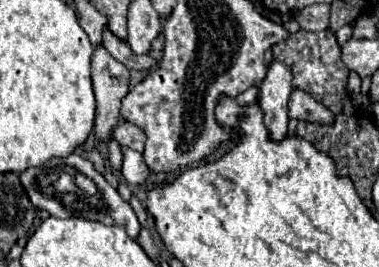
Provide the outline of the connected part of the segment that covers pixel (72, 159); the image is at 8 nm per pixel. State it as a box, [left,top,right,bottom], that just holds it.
[21,153,141,239]

